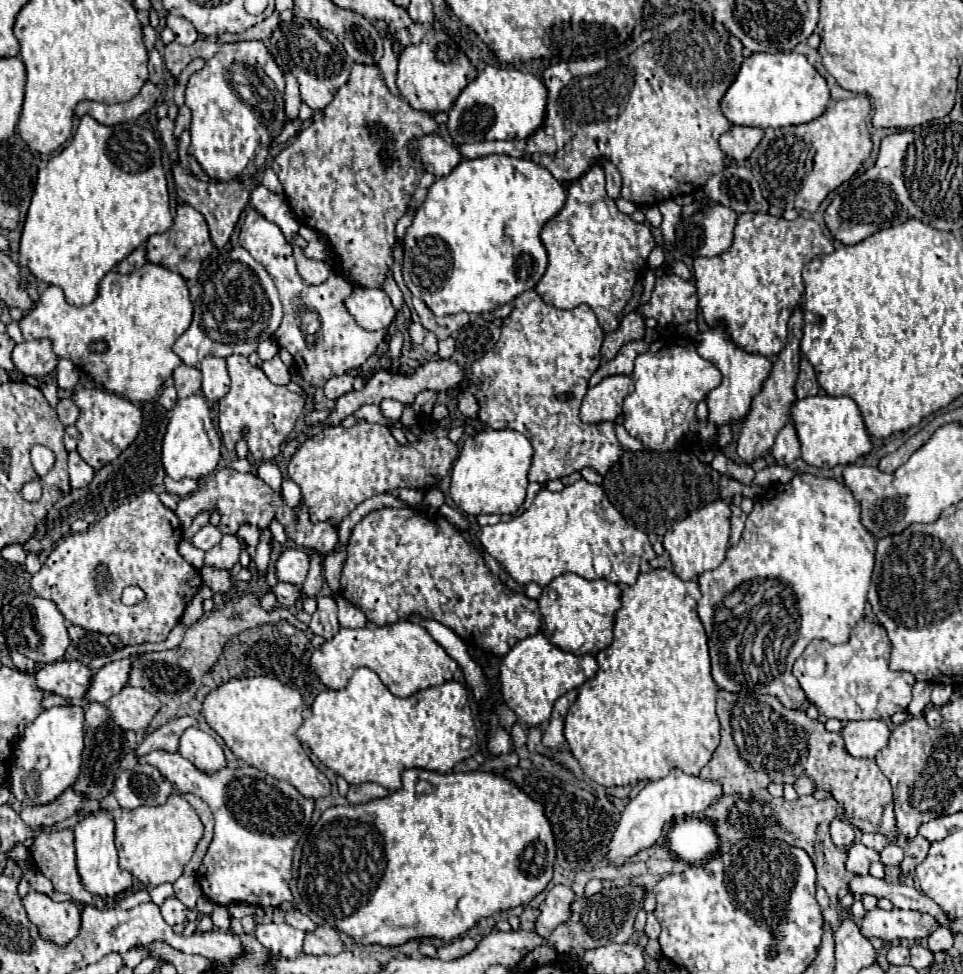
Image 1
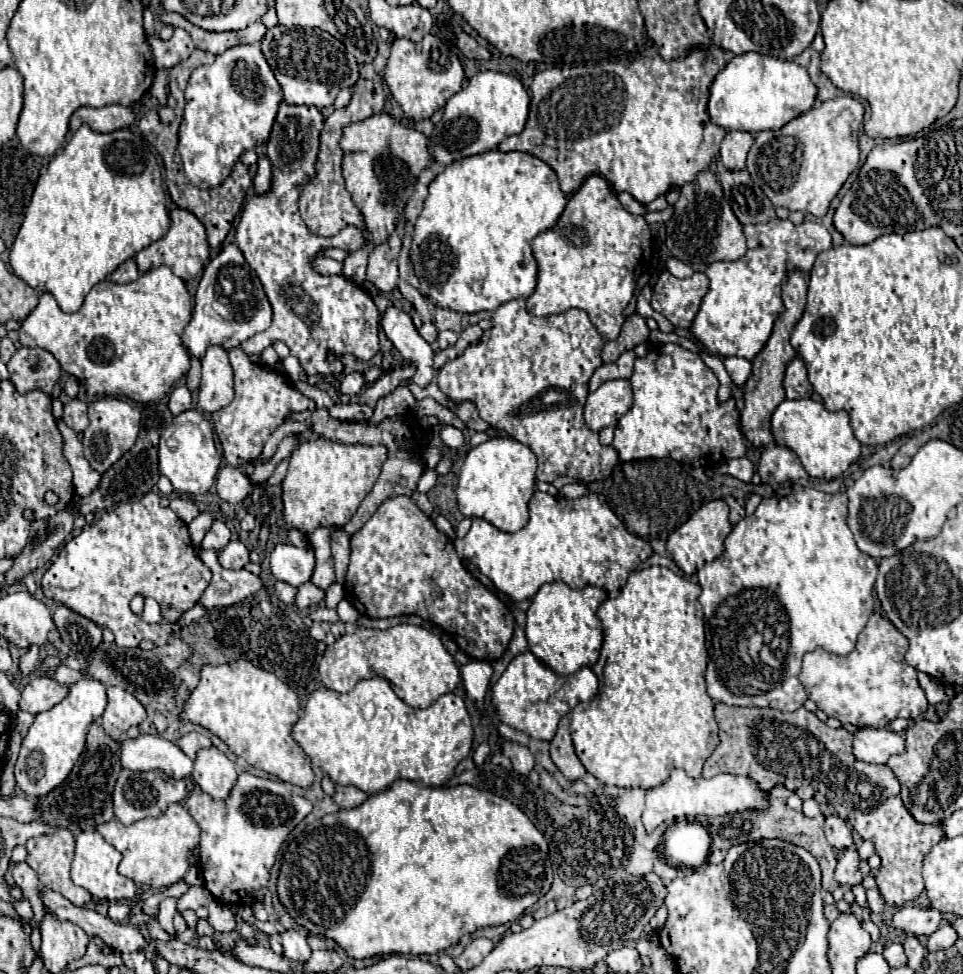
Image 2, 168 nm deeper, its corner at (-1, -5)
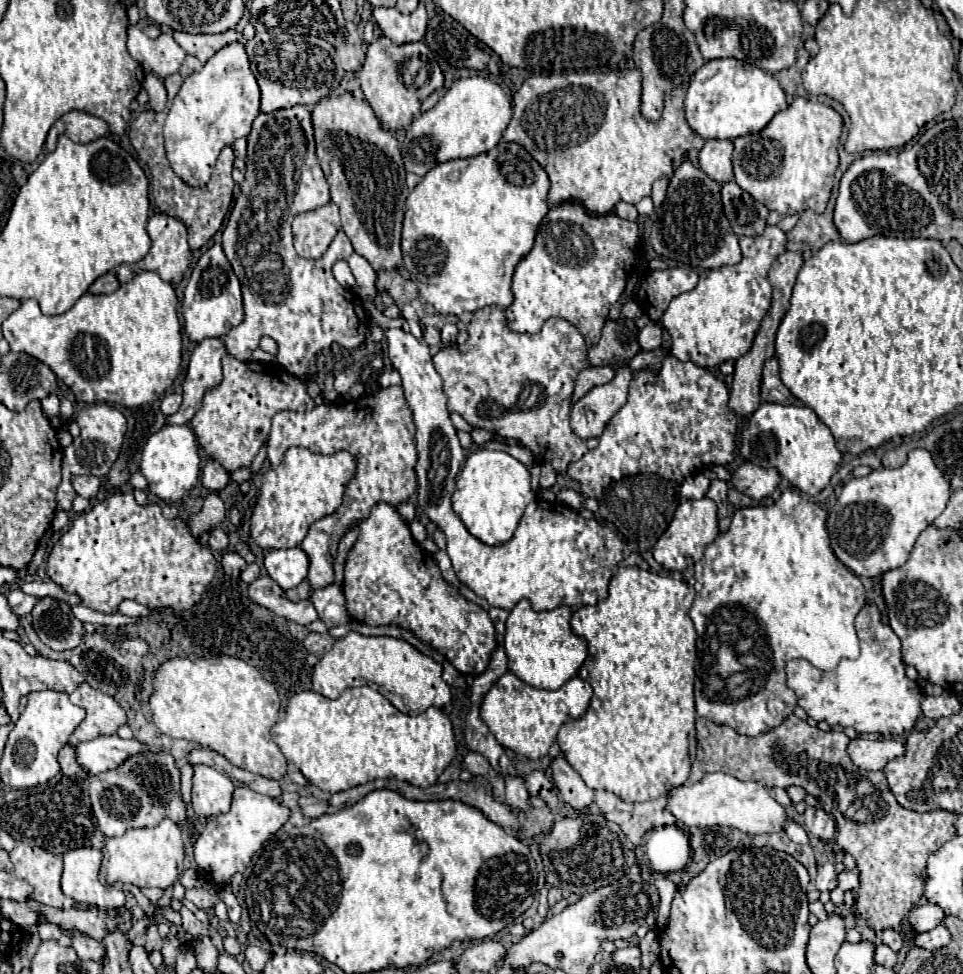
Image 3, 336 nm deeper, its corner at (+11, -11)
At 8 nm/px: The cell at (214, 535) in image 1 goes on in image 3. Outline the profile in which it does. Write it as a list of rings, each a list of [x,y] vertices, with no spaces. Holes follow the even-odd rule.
[[[213,528],[213,530],[209,532],[207,544],[209,544],[211,550],[225,550],[227,544],[229,544],[229,542],[227,542],[227,534],[225,534],[221,528]]]

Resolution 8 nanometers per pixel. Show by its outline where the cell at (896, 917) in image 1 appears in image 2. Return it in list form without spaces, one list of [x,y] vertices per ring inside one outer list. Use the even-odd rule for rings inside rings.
[[[907,904],[895,912],[893,926],[909,936],[931,936],[941,926],[941,920],[943,912],[933,906],[919,908],[915,904]]]

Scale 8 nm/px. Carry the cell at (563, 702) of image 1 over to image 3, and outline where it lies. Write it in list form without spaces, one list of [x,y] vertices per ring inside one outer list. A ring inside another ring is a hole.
[[[563,756],[553,758],[549,768],[551,768],[553,782],[555,782],[563,802],[573,806],[575,810],[583,810],[593,802],[593,796],[595,796],[593,790],[585,786],[581,776],[569,766],[569,762]]]

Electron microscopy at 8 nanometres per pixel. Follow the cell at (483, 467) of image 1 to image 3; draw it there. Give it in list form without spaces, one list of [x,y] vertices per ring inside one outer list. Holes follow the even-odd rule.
[[[475,450],[467,456],[461,472],[457,474],[453,492],[453,512],[463,520],[467,530],[485,544],[503,544],[511,540],[523,510],[535,500],[529,484],[529,470],[503,450]]]

